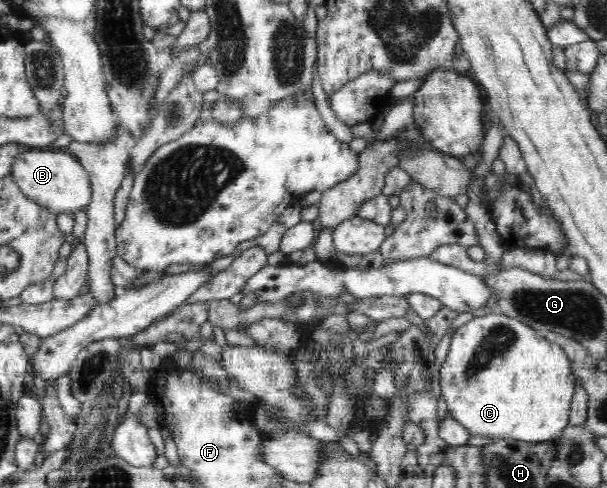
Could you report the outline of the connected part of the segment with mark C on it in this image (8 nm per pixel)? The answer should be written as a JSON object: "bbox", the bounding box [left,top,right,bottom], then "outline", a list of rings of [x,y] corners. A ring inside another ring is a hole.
{"bbox":[439,311,576,443],"outline":[[[493,311],[492,313],[488,313],[488,315],[475,317],[472,321],[464,323],[462,327],[454,331],[450,350],[448,351],[448,355],[446,355],[446,361],[441,364],[441,369],[439,370],[440,389],[448,406],[448,416],[458,421],[472,435],[487,436],[494,439],[511,438],[518,441],[530,441],[530,443],[556,441],[560,432],[569,425],[571,399],[574,395],[574,386],[576,385],[576,380],[570,366],[567,354],[558,345],[551,343],[540,333],[537,333],[536,330],[532,329],[532,327],[521,323],[520,320]]]}

